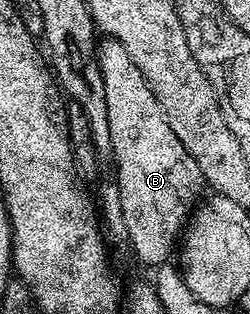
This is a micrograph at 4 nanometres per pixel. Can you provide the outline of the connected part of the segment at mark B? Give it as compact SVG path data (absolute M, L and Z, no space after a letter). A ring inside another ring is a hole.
M107 38L98 45L97 55L101 78L105 82L105 106L109 110L109 138L113 169L115 168L113 176L121 190L121 210L127 227L126 239L131 240L131 248L141 263L151 264L150 266L165 264L172 259L171 251L174 248L176 251L177 241L193 209L200 203L199 191L204 191L205 188L203 175L185 146L177 142L177 134L169 130L167 116L161 110L153 90L149 90L149 82L145 82L141 70L133 66L129 50L125 50L121 42Z

